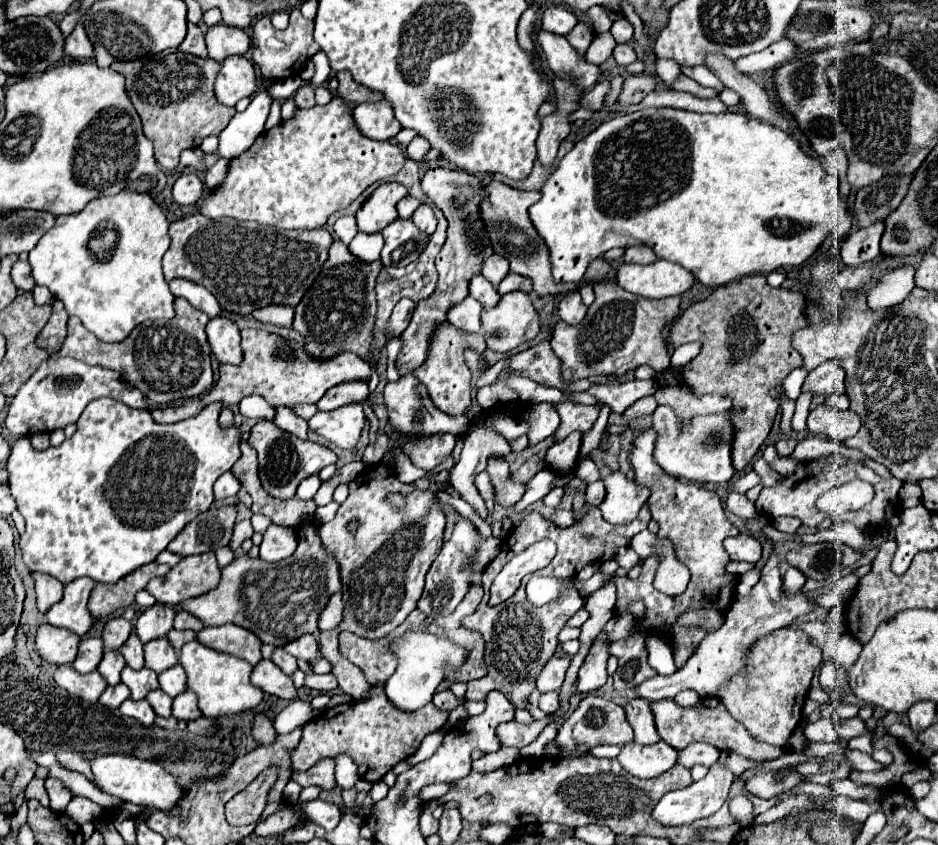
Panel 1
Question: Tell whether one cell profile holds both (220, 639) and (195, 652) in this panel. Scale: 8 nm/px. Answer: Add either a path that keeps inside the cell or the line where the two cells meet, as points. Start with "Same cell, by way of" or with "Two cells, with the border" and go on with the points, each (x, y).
Two cells, with the border (196, 639), (212, 650), (243, 658), (253, 665)

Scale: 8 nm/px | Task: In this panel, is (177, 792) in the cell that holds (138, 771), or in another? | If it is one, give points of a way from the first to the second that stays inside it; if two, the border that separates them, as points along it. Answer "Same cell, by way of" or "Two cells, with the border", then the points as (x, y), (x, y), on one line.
Same cell, by way of (155, 780)

